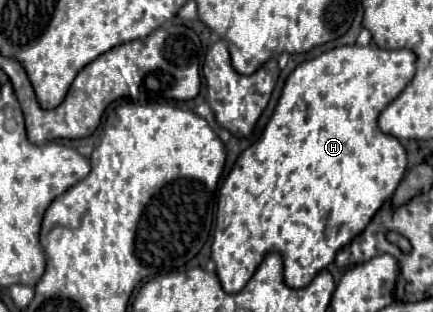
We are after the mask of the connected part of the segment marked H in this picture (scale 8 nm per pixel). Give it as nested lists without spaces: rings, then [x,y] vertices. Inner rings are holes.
[[[376,45],[336,47],[292,71],[260,141],[242,151],[218,193],[212,259],[226,293],[238,293],[270,251],[278,251],[284,259],[286,285],[306,287],[346,243],[364,231],[384,201],[392,197],[406,171],[404,147],[396,137],[382,133],[376,119],[402,93],[414,73],[416,55],[410,49],[386,51]]]

